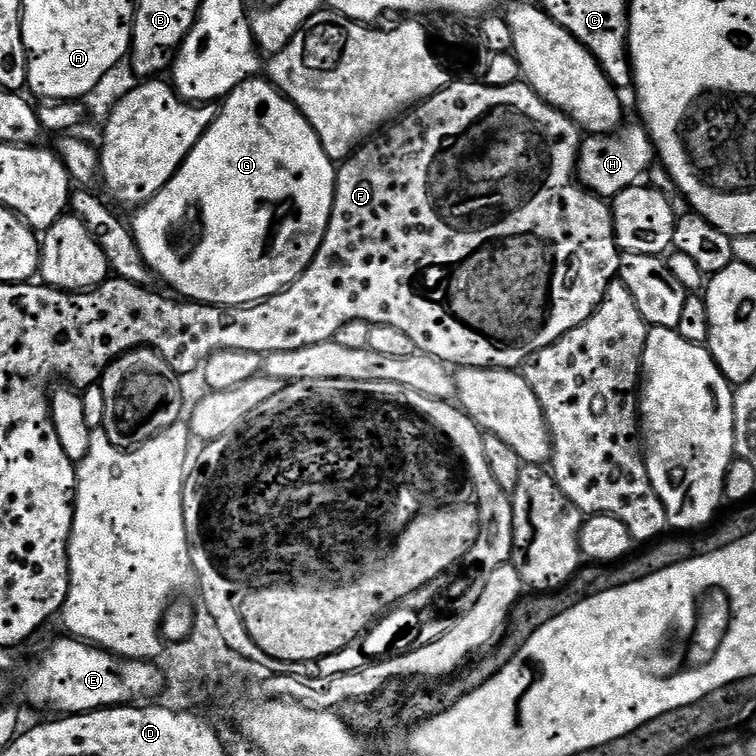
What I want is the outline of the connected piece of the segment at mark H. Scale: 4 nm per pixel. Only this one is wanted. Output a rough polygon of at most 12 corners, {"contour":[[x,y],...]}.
{"contour":[[643,123],[585,135],[579,183],[601,198],[641,183],[657,159]]}

